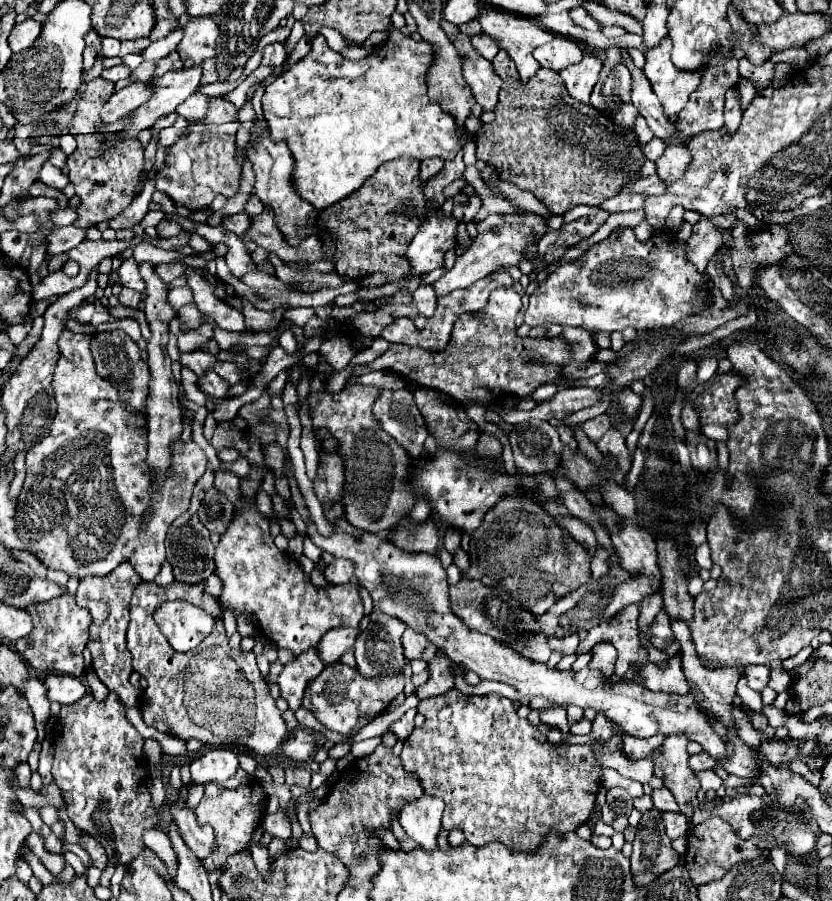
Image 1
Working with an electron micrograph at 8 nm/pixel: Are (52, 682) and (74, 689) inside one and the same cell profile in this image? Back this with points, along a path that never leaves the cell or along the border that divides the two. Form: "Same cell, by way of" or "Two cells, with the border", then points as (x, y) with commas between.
Same cell, by way of (63, 688)

